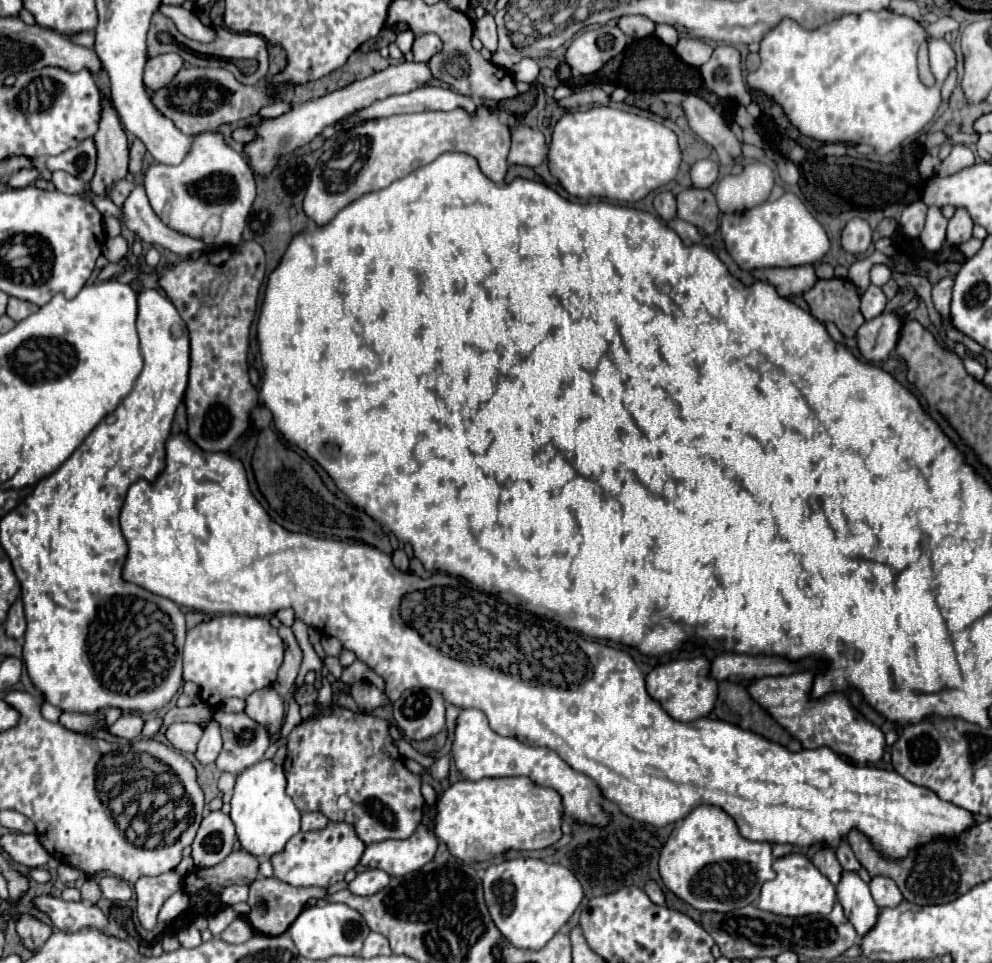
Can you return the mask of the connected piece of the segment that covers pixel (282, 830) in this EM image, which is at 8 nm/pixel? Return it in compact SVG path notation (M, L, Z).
M260 761L248 767L236 779L230 805L230 817L236 825L238 841L248 853L256 857L272 857L284 851L284 843L288 843L288 839L300 831L302 815L292 803L292 799L286 795L286 777L282 767L274 765L272 761Z

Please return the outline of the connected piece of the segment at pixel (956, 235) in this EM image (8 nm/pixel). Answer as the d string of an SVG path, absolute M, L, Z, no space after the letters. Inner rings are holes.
M960 207L960 209L956 209L954 217L948 221L948 237L946 239L948 239L948 243L958 245L972 237L972 229L974 229L972 217L968 215L968 211L964 211Z

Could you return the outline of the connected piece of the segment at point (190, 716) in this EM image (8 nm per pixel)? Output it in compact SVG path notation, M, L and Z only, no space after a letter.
M198 703L198 705L192 705L192 707L184 707L184 709L170 709L164 719L162 719L162 727L158 733L166 733L166 729L176 723L176 721L192 721L192 723L198 723L202 725L206 719L210 719L214 715L214 709L206 703Z

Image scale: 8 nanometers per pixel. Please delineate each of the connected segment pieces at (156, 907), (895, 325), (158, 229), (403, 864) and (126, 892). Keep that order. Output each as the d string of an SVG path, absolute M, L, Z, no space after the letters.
M172 869L158 877L140 877L134 885L138 901L138 919L144 929L154 929L158 923L158 913L164 901L182 887L182 877Z
M900 311L882 313L870 321L866 321L858 333L858 349L866 361L884 361L888 359L890 351L896 347L900 335Z
M136 185L136 189L126 199L122 211L124 211L126 227L132 229L146 243L162 245L180 257L188 257L192 251L212 249L212 245L200 243L200 239L188 239L188 235L180 235L180 231L172 231L170 227L164 227L164 223L156 219L156 213L148 203L142 185Z
M420 825L412 837L402 841L382 841L368 845L362 853L360 865L368 869L382 869L390 877L402 877L418 871L432 861L438 847L438 839L432 829Z
M112 875L100 877L98 885L102 889L102 895L110 901L126 901L132 895L130 885L124 879L118 879L118 877L112 877Z

